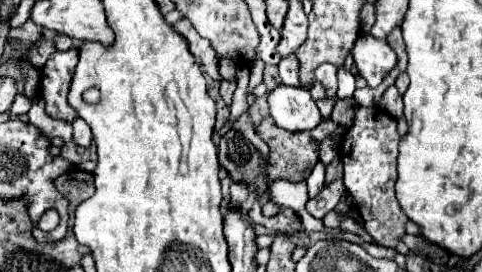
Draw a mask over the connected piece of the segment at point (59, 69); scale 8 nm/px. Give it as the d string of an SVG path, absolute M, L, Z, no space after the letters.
M77 47L69 51L55 51L47 63L41 67L39 97L45 101L45 111L53 119L73 123L79 115L67 103L67 93L71 89L71 77L77 67Z

